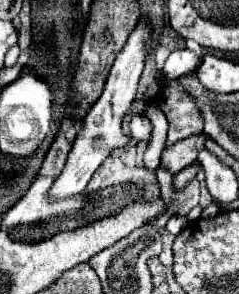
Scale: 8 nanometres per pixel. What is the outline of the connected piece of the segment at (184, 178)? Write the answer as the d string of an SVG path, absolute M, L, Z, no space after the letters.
M183 168L181 172L177 172L177 174L173 176L173 186L175 186L177 190L183 190L185 186L189 186L189 182L195 178L197 170L199 170L199 168Z

